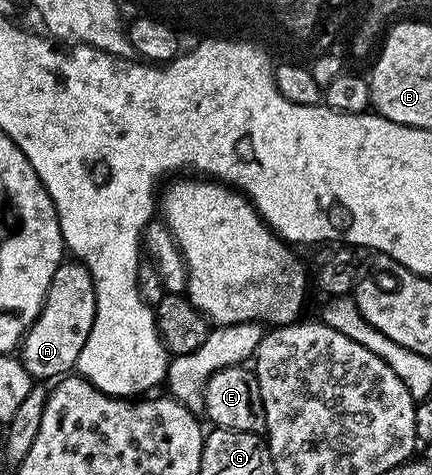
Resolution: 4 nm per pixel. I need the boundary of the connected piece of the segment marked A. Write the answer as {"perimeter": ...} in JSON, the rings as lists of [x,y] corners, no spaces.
{"perimeter":[[[78,262],[60,264],[59,269],[55,271],[49,282],[49,290],[45,294],[45,302],[41,306],[37,318],[29,326],[26,334],[23,335],[21,359],[29,375],[39,382],[51,382],[56,378],[68,375],[74,369],[77,358],[81,354],[81,346],[85,346],[85,338],[89,338],[89,330],[93,330],[94,317],[95,291],[89,270],[84,264]]]}

